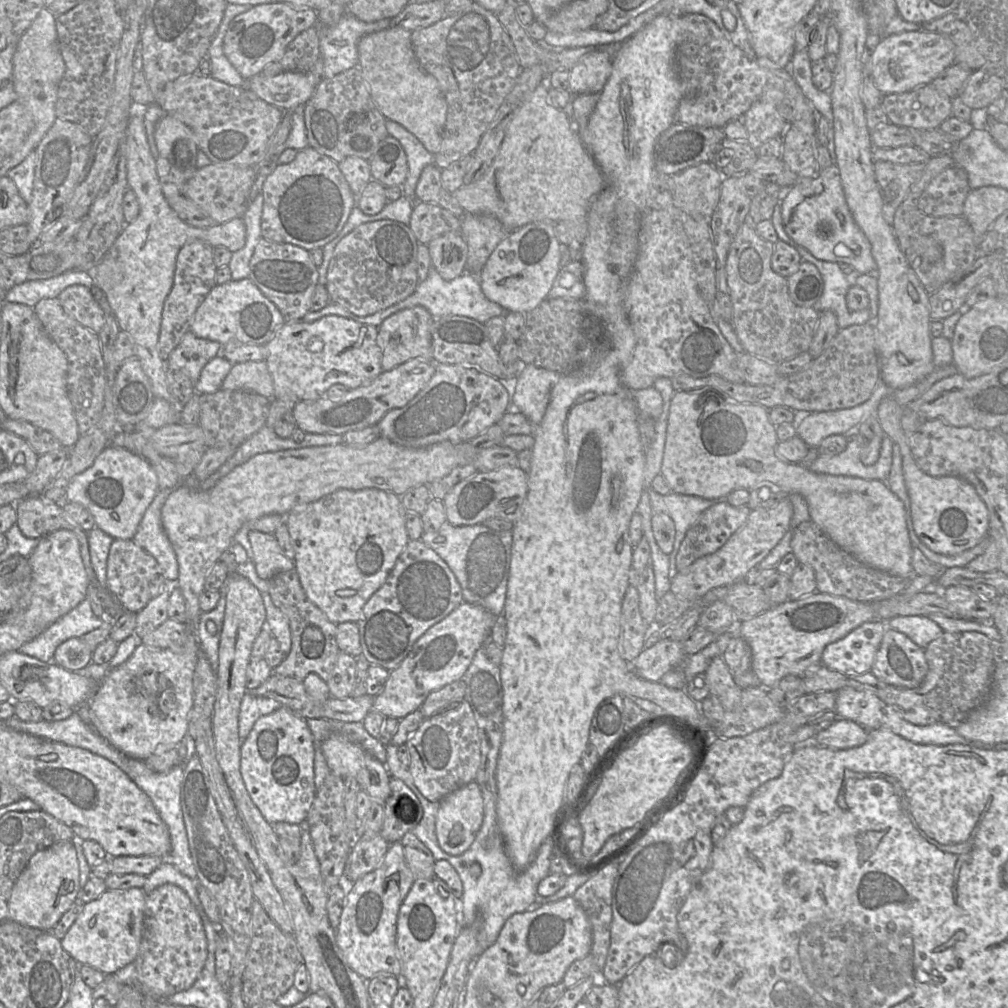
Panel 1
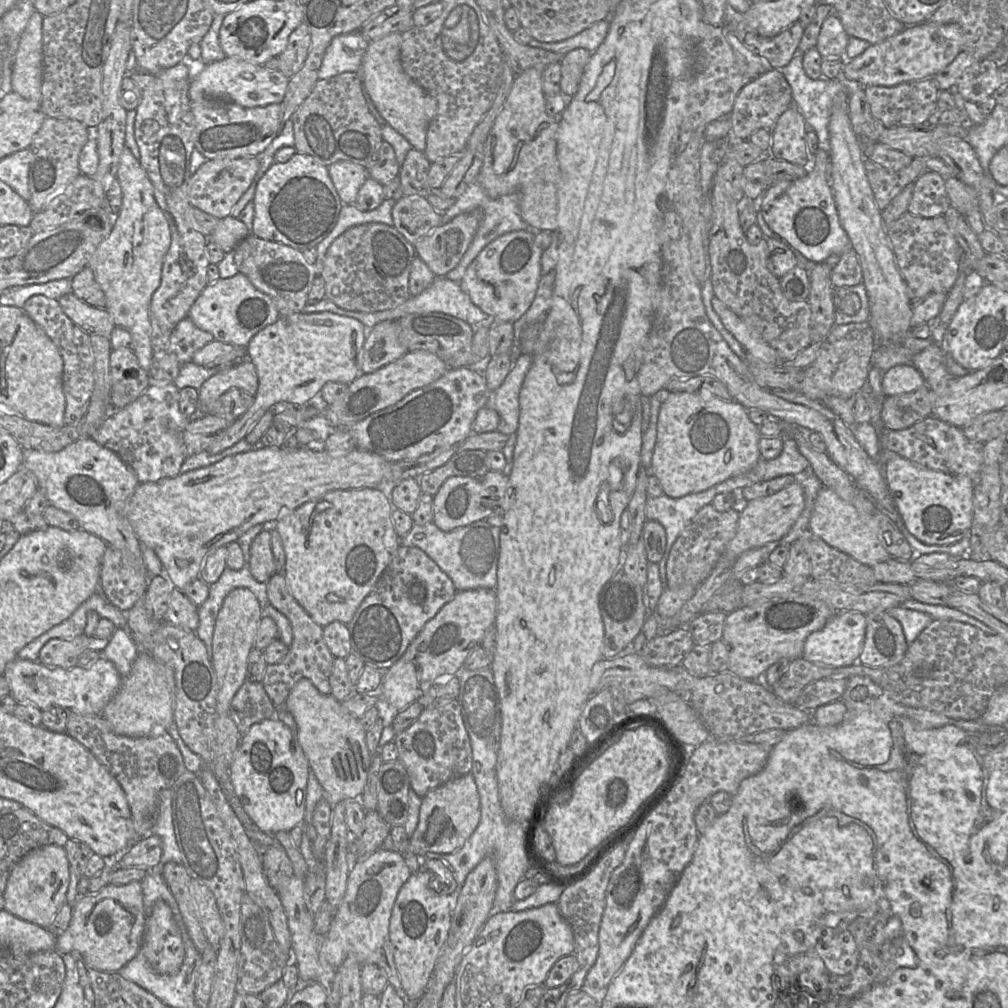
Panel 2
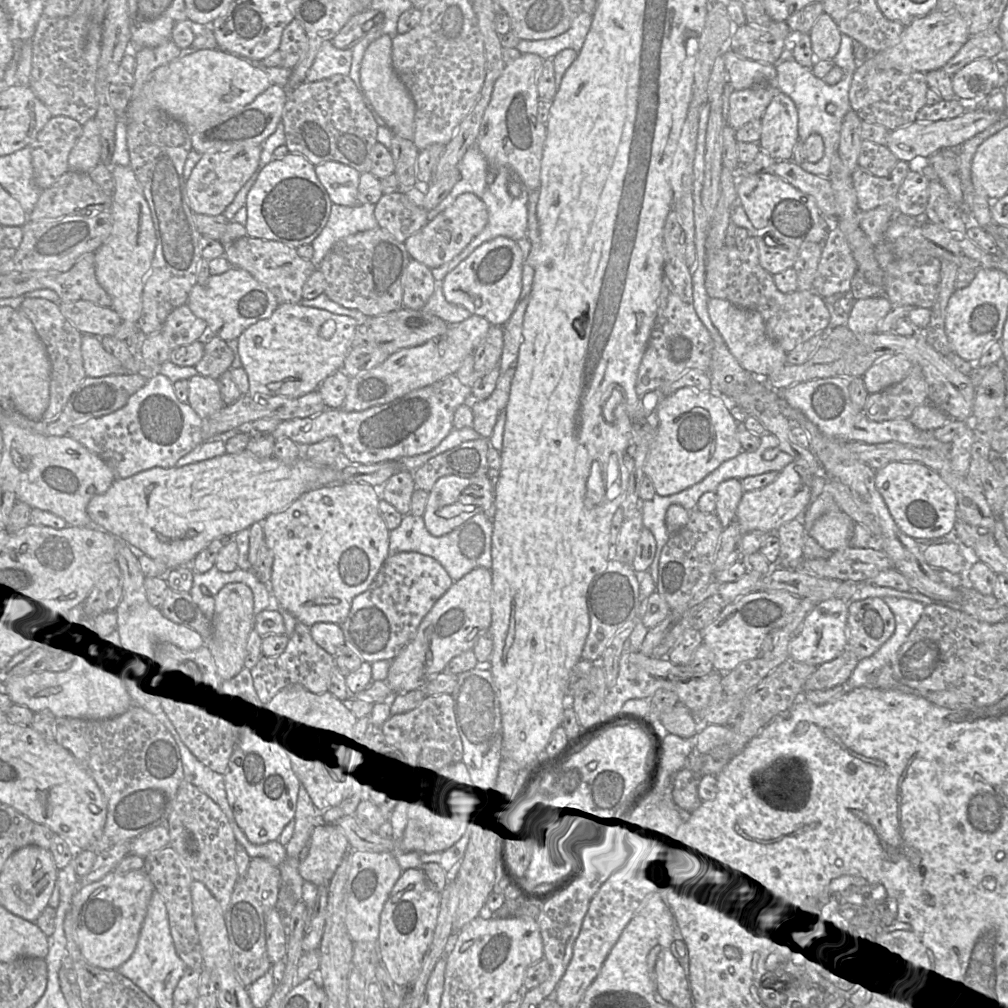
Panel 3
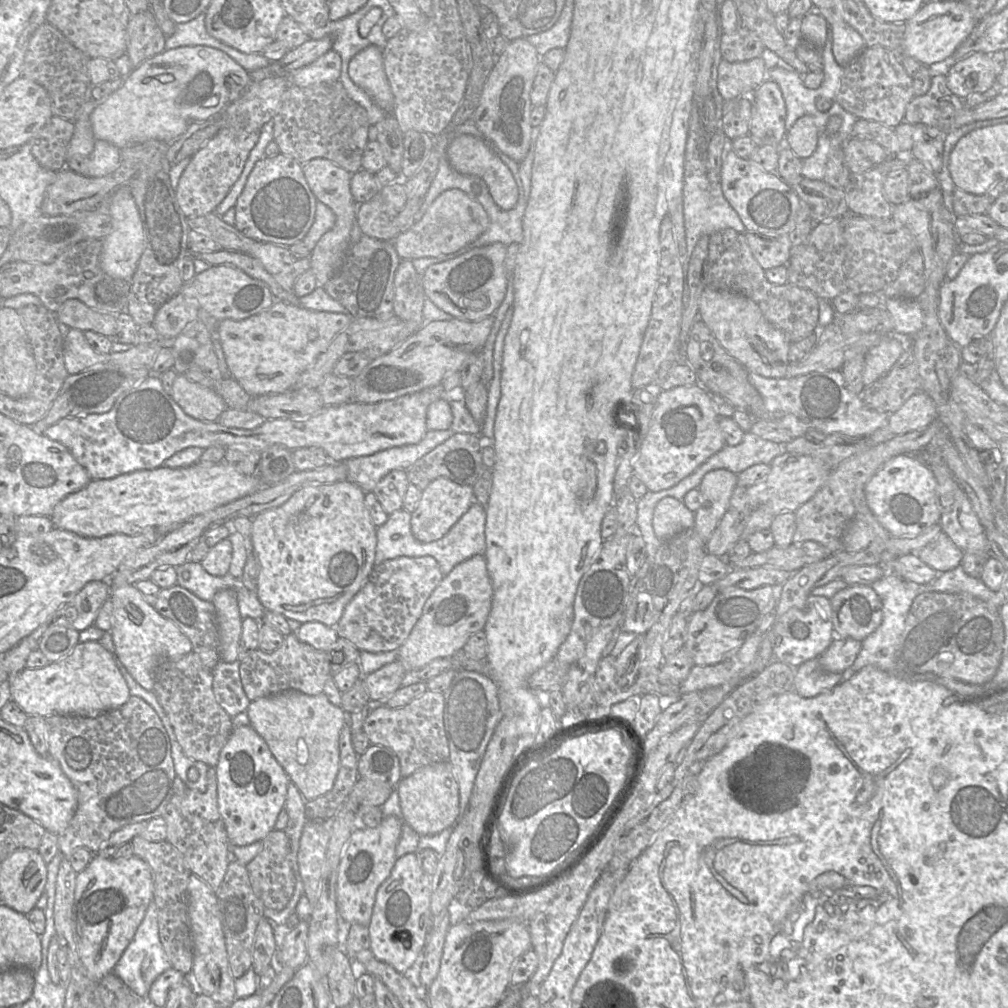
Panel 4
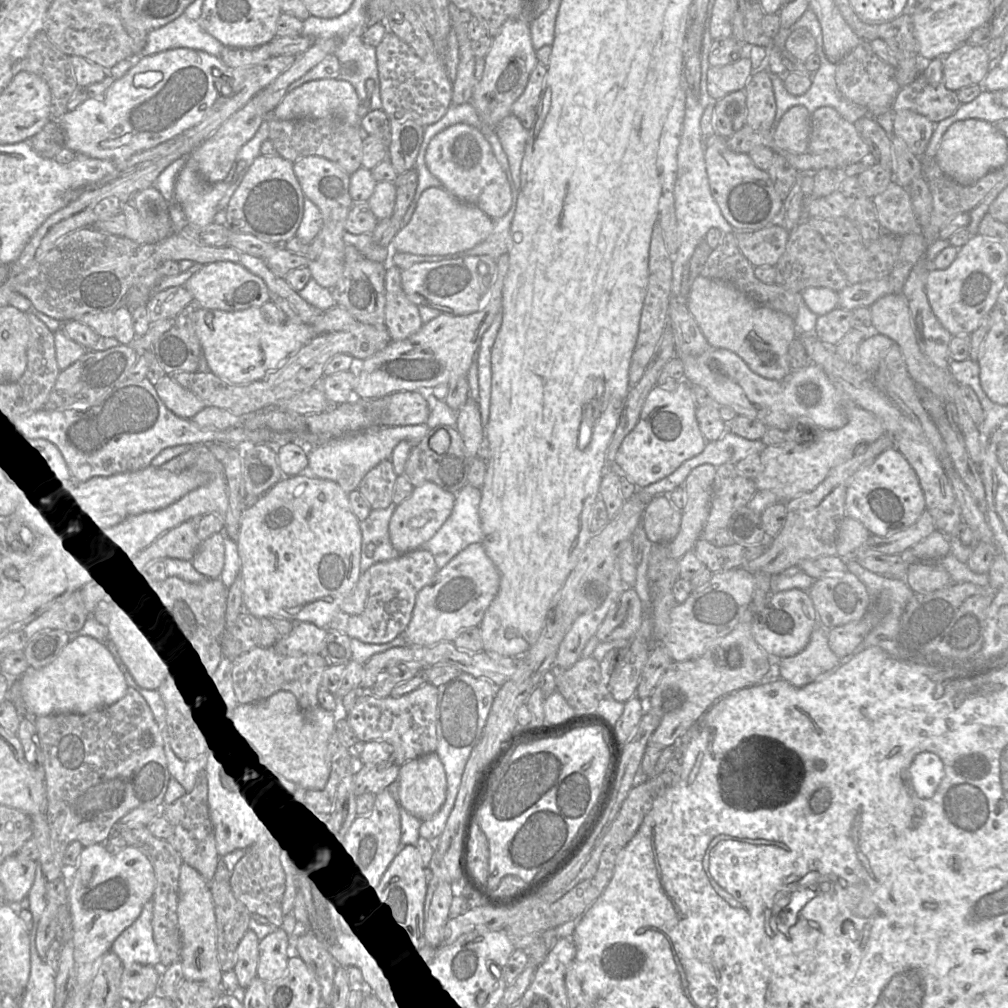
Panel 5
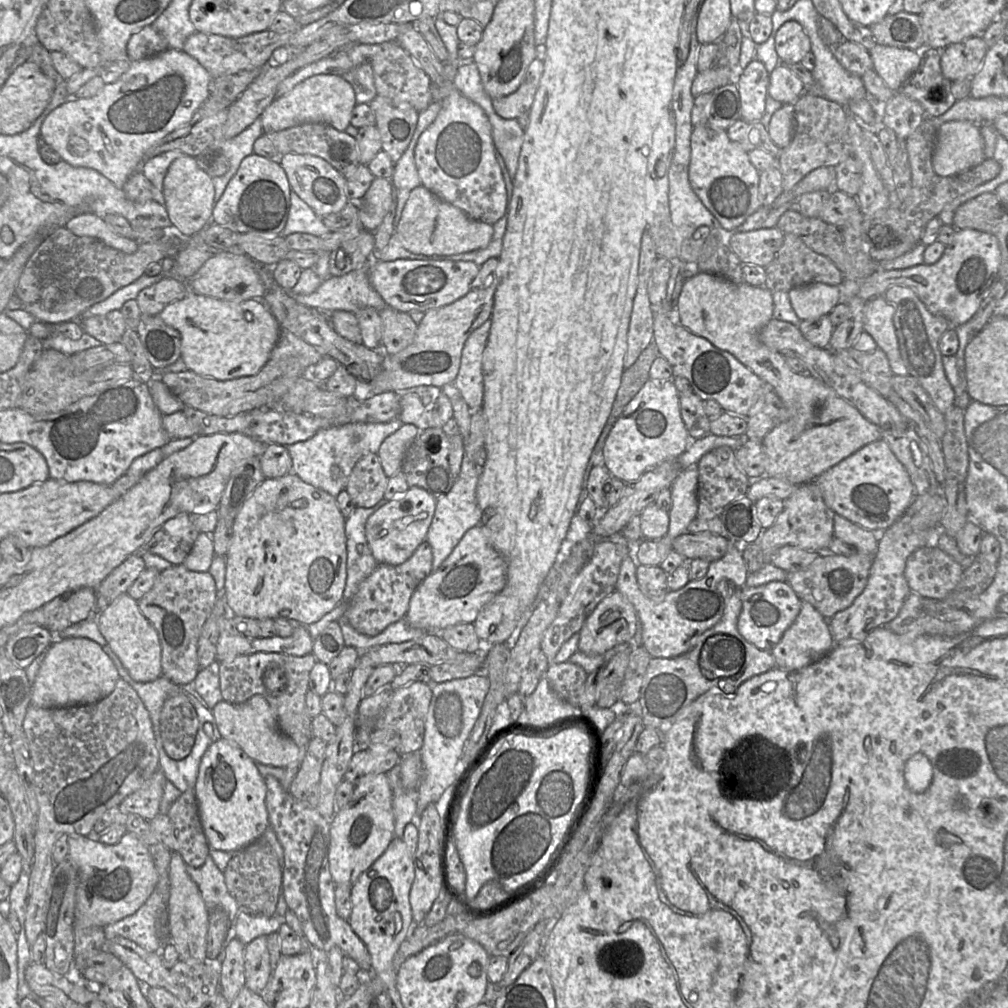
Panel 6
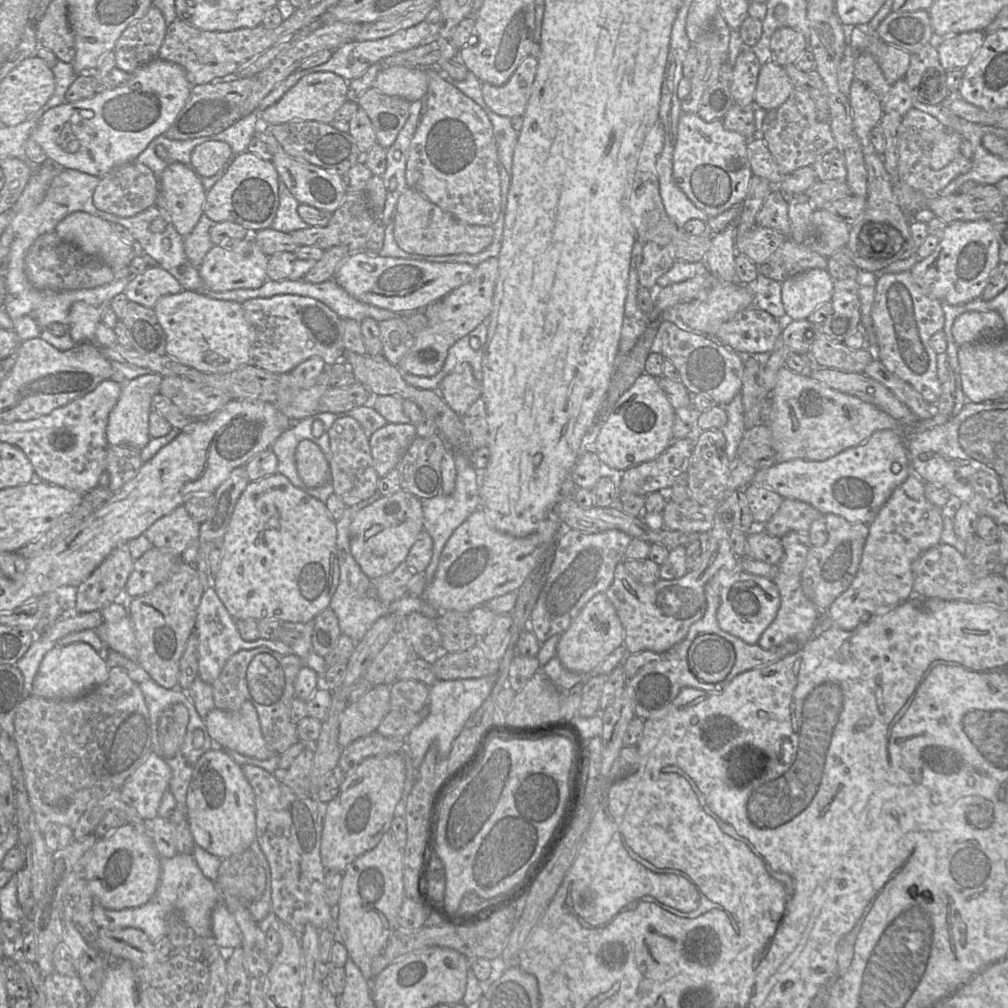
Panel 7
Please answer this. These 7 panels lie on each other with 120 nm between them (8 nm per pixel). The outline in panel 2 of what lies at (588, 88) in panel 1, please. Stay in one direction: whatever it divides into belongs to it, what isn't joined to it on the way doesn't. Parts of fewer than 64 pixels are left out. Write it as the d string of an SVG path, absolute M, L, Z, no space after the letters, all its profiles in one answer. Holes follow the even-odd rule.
M576 48L563 55L560 61L562 95L572 97L578 91L585 66L591 56L592 52L583 48Z

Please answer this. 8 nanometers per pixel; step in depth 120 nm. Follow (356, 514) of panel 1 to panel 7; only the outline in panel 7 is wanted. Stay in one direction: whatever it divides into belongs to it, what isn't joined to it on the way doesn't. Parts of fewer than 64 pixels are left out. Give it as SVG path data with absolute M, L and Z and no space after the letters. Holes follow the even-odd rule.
M279 473L250 481L234 507L228 528L223 536L223 553L220 568L211 581L211 585L217 596L231 617L236 621L243 619L259 621L264 618L269 618L279 621L310 622L317 614L330 606L331 598L338 587L339 579L340 567L337 552L336 521L332 518L325 503L295 487L286 476Z

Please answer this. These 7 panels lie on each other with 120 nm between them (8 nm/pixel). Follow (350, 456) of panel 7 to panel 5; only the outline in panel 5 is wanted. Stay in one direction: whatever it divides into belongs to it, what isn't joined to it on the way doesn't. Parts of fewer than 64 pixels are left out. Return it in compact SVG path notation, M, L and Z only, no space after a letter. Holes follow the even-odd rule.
M385 460L364 476L357 490L372 509L385 509L392 503L392 493L397 477L390 460Z

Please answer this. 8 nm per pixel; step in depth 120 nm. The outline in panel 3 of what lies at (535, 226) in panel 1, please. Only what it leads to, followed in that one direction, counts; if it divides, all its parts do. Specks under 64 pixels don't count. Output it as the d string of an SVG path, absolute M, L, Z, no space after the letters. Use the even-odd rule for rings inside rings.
M499 236L476 248L451 270L440 283L445 299L486 318L493 326L503 327L520 299L524 257L517 241Z

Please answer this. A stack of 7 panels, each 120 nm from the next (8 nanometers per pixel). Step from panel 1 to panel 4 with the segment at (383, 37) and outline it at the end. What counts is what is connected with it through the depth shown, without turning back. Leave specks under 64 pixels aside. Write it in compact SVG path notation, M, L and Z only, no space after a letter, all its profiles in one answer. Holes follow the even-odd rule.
M369 46L349 62L351 80L362 88L387 114L391 114L394 97L384 70L383 50Z

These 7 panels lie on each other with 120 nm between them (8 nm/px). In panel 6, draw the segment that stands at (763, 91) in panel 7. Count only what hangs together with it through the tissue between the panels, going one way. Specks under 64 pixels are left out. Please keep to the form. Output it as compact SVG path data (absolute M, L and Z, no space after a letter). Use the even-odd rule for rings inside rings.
M783 63L769 73L768 96L784 105L795 102L804 93L802 81Z

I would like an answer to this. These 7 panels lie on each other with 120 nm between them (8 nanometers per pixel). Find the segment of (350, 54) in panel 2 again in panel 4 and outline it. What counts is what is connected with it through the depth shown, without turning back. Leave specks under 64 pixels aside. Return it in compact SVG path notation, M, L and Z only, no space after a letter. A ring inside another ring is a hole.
M329 50L311 64L292 71L289 74L289 84L307 87L313 84L333 83L339 80L341 68L341 56Z

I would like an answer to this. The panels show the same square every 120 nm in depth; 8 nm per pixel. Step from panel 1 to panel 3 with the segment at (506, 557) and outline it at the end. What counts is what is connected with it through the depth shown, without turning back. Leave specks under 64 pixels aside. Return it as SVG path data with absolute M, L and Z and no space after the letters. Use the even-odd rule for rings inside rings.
M478 513L448 534L435 537L427 531L422 516L406 514L400 525L389 532L389 553L391 555L400 552L417 552L430 556L441 564L455 582L474 568L484 567L491 570L493 527L491 519L484 513Z

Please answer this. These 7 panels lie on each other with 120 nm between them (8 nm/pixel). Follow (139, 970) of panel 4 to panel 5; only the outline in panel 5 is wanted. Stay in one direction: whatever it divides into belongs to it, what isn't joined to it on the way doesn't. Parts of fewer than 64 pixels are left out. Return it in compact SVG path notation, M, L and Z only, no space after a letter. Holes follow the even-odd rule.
M153 901L143 907L135 922L113 942L111 950L123 965L141 964L161 967L160 953L153 938Z

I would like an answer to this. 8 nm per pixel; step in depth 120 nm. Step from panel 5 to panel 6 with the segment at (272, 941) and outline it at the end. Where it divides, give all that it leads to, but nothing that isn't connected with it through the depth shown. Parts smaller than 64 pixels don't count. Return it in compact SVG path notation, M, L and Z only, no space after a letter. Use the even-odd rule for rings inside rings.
M266 936L245 945L245 987L256 993L265 989L273 972Z

